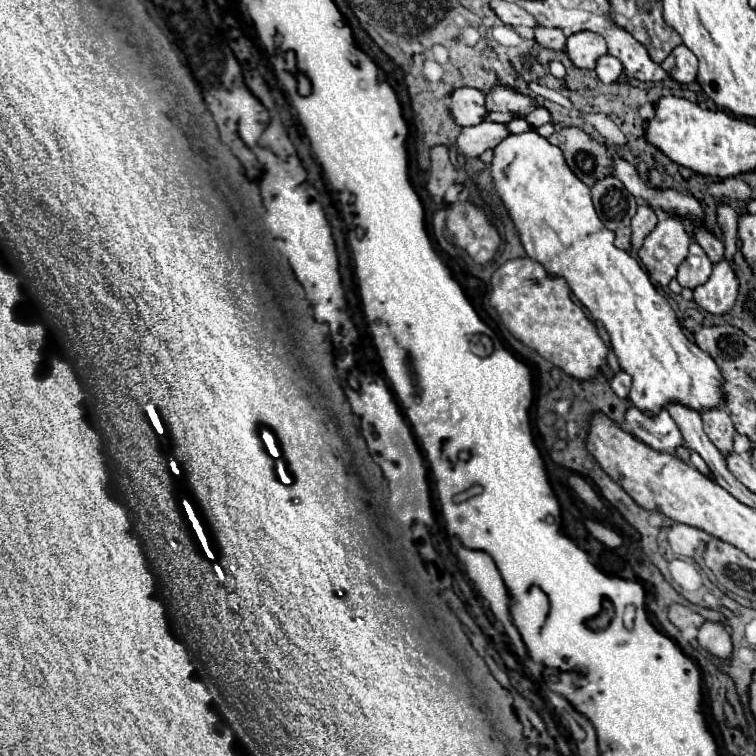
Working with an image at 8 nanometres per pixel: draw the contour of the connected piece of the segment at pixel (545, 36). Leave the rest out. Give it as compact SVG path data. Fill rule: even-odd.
M536 26L534 28L534 36L536 36L536 42L544 48L550 48L550 50L564 50L564 32L562 30L556 30L556 28L546 28L546 26Z

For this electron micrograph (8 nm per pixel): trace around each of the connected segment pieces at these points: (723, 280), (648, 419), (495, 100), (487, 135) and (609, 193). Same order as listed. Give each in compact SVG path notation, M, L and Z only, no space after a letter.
M726 260L714 264L710 280L694 290L694 302L710 314L726 314L736 304L736 296L738 278Z
M630 406L624 414L624 426L636 438L656 450L672 450L682 444L682 434L666 408L662 408L654 416L648 416L636 406Z
M506 84L492 86L484 92L484 98L488 112L512 112L520 118L526 118L538 104L532 96L526 96L518 88Z
M480 122L474 126L462 128L458 134L456 146L464 156L476 158L484 150L492 150L492 146L496 146L496 142L500 142L500 138L504 138L504 134L510 134L504 124Z
M604 176L592 186L592 200L604 226L616 232L616 246L630 250L630 220L636 214L636 198L616 176Z

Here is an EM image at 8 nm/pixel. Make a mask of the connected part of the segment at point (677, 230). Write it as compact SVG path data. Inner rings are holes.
M662 216L638 250L638 258L652 280L668 286L670 280L676 278L678 266L688 256L690 242L692 238L686 234L682 222Z

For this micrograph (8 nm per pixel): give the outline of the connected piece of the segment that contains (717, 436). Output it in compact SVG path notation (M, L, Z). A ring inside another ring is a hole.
M706 408L702 410L702 422L704 432L718 446L718 450L722 454L728 454L732 450L732 434L734 434L730 416L722 408Z

